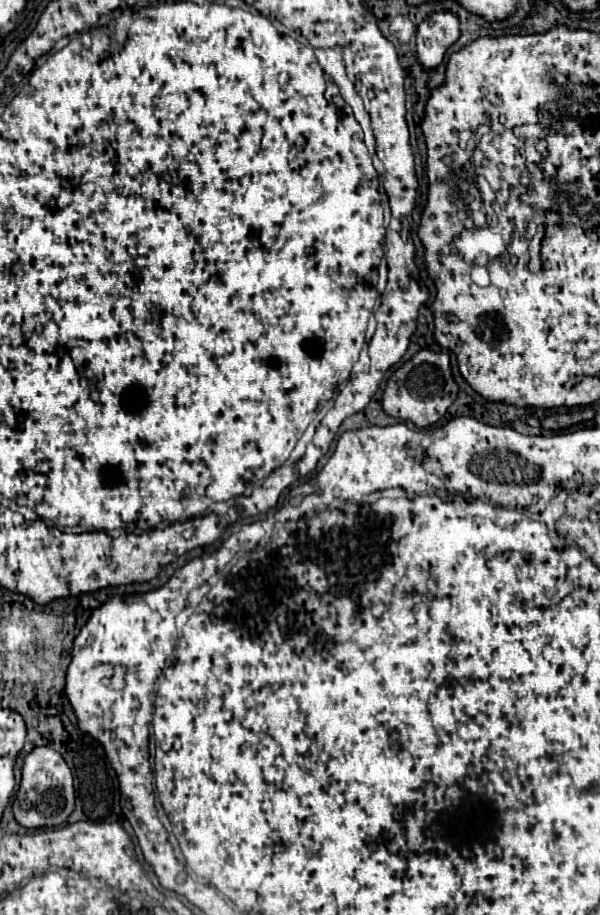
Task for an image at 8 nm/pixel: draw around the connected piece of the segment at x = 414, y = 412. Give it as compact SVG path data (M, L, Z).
M419 350L409 362L399 366L389 376L381 404L389 416L403 418L413 422L417 428L425 428L441 420L455 398L457 398L457 382L449 366L449 354Z

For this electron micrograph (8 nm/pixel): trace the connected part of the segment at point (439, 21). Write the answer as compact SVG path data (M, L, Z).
M451 10L433 12L417 28L417 58L423 68L437 68L447 48L459 38L459 16Z

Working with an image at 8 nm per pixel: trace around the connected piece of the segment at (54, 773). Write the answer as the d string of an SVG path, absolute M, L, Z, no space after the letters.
M33 748L23 764L23 780L13 802L15 820L25 828L43 828L63 824L75 806L75 788L73 774L65 764L63 756L53 748Z

